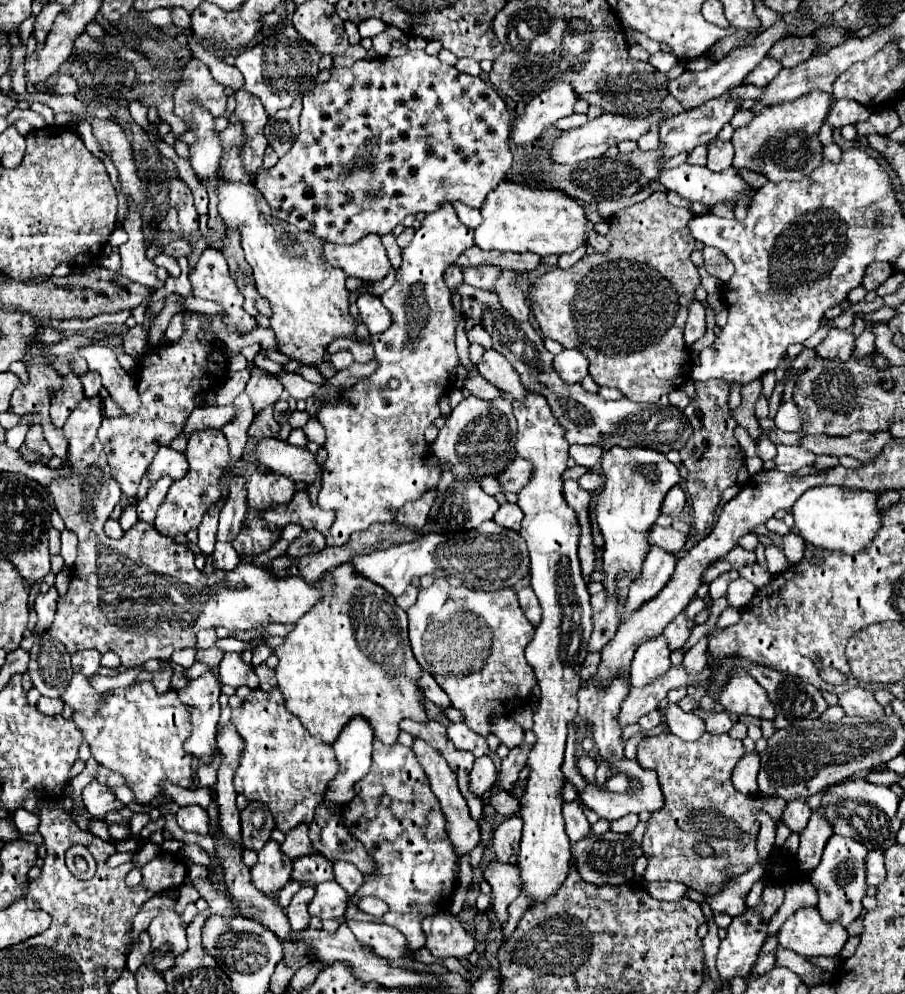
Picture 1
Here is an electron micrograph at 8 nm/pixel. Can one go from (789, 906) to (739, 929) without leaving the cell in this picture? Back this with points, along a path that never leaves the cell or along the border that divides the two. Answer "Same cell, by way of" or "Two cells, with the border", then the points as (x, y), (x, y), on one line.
Two cells, with the border (767, 937), (768, 922), (770, 921), (770, 918), (778, 911), (778, 908), (780, 908), (780, 906), (783, 904), (785, 898), (784, 886)

